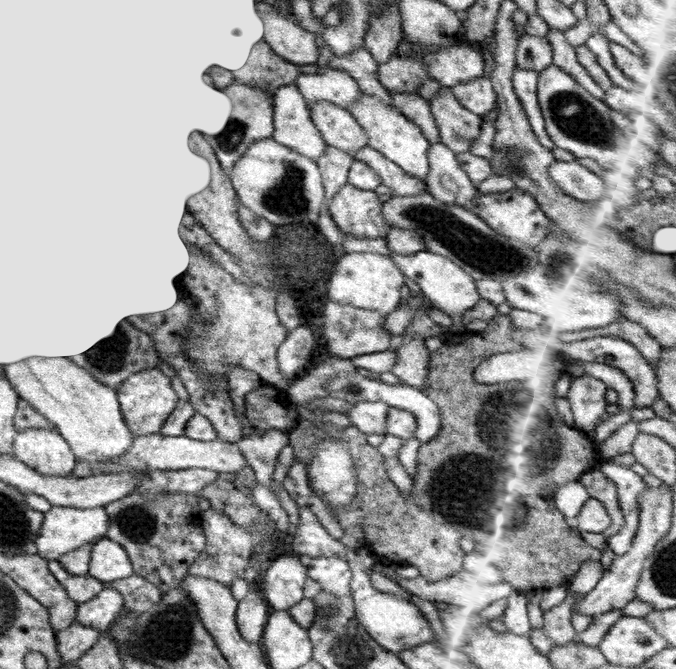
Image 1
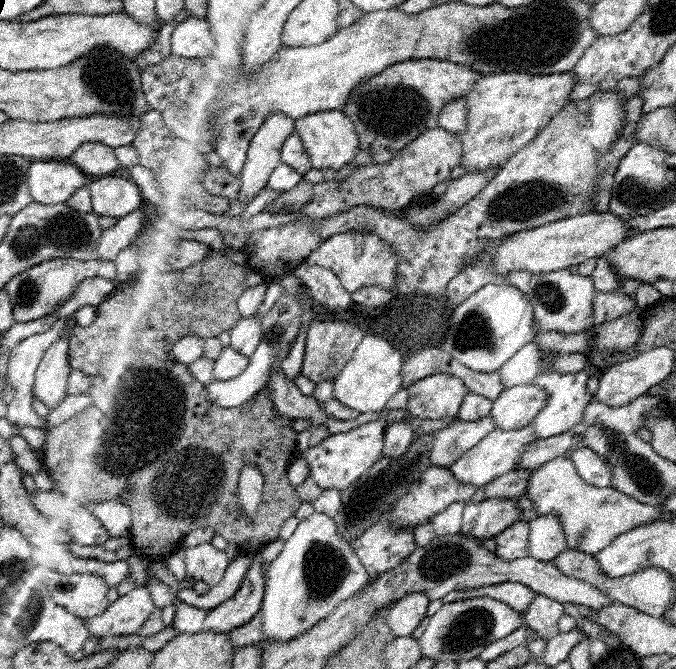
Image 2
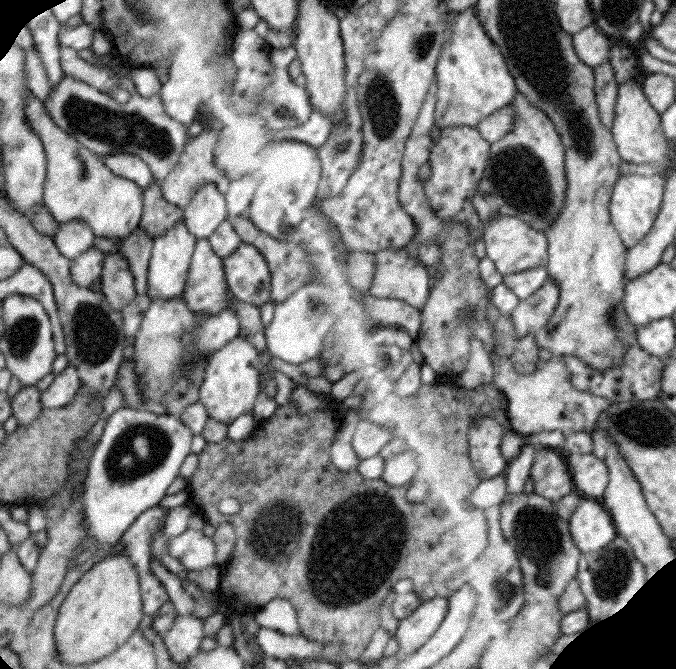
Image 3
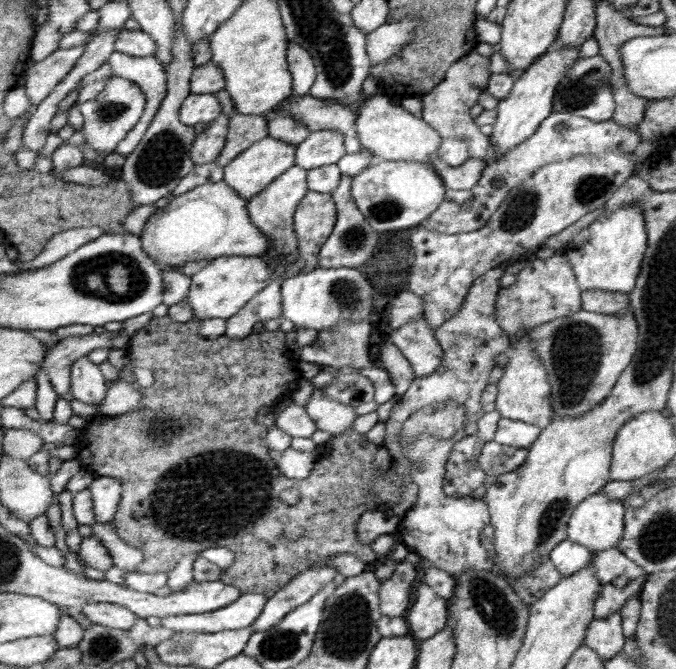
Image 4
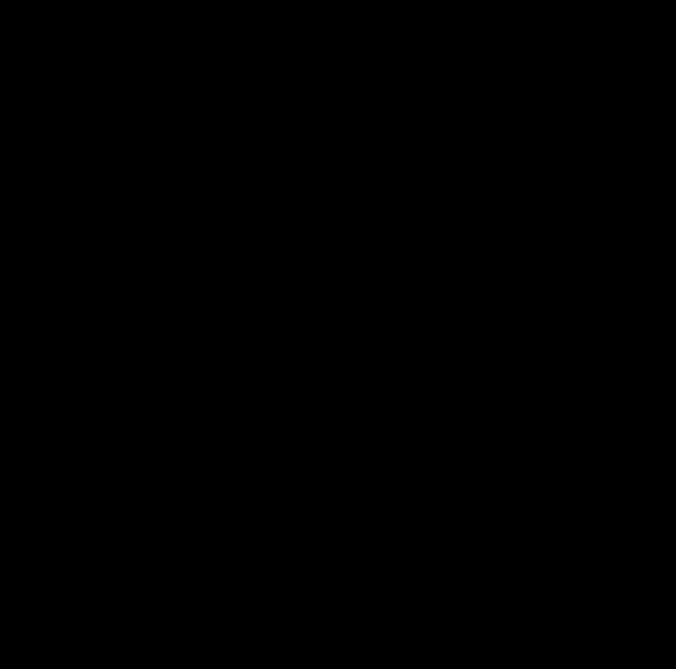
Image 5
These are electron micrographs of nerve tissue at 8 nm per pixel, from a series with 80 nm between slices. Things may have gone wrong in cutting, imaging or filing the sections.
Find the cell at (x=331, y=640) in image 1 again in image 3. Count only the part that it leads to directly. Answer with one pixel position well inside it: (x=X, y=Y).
(x=543, y=538)

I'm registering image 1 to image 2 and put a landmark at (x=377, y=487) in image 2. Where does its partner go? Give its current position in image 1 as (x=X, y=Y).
(x=465, y=244)

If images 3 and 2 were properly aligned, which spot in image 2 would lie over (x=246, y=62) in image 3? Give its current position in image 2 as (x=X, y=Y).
(x=612, y=307)

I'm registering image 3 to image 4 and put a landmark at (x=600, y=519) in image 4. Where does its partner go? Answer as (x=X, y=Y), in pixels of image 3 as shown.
(x=652, y=286)

